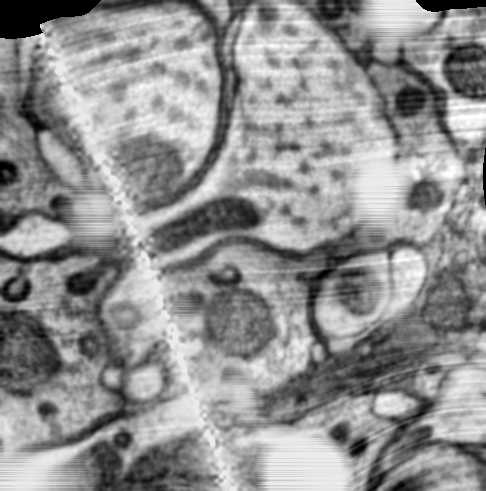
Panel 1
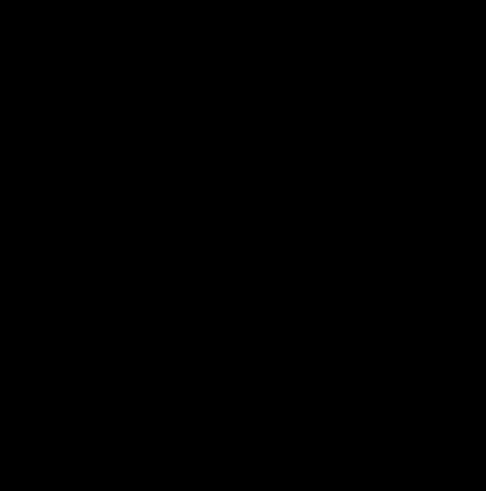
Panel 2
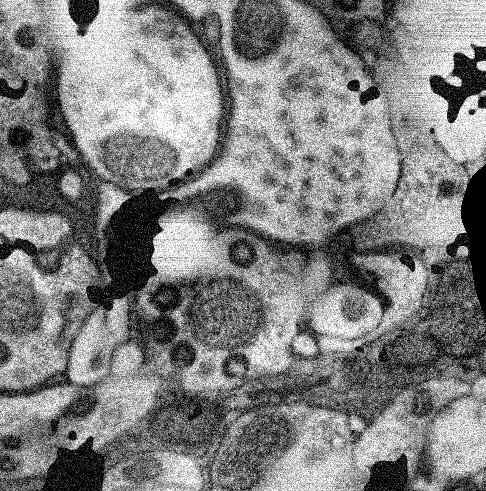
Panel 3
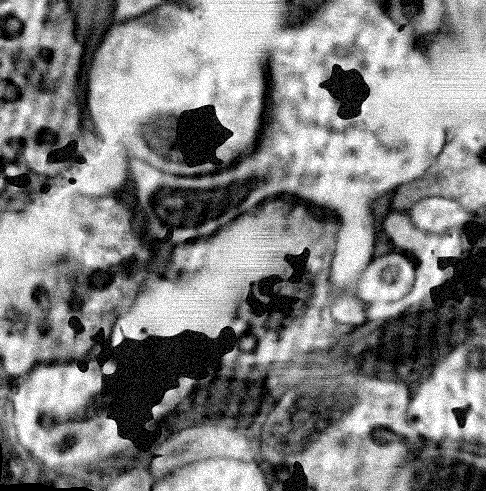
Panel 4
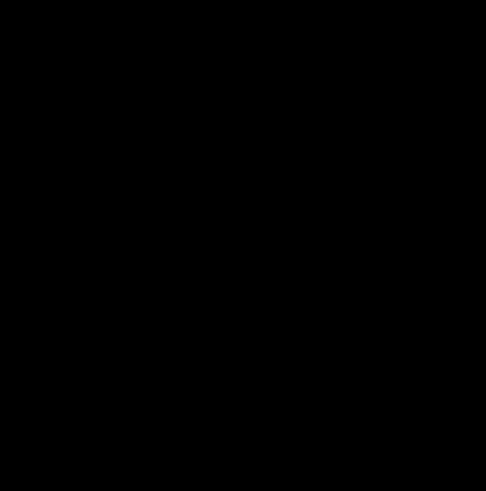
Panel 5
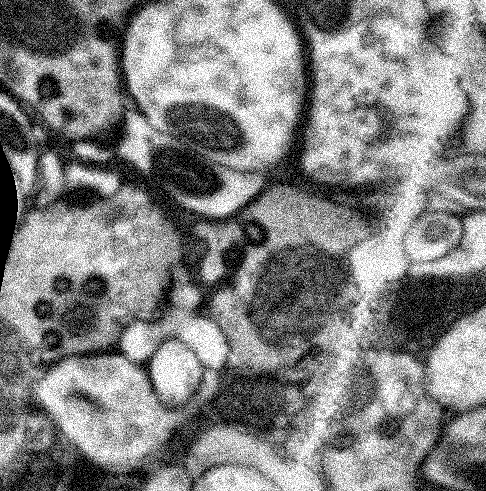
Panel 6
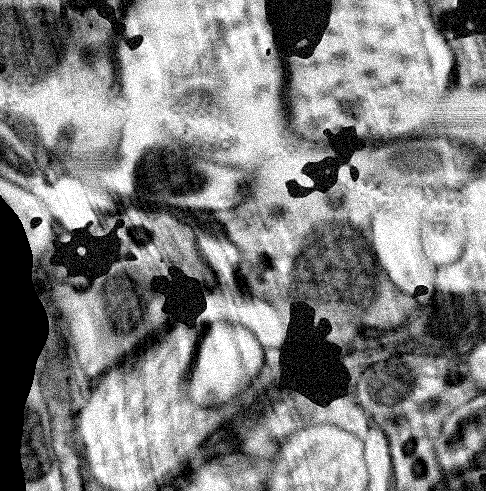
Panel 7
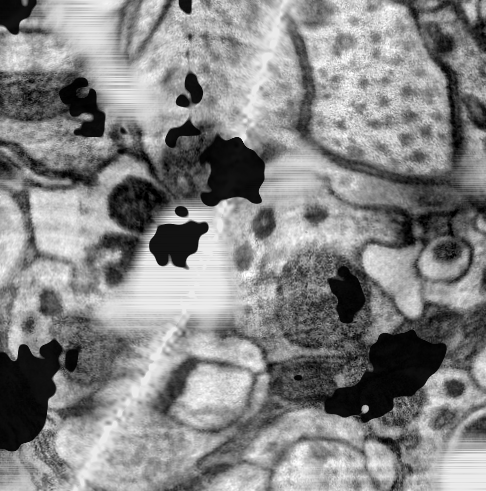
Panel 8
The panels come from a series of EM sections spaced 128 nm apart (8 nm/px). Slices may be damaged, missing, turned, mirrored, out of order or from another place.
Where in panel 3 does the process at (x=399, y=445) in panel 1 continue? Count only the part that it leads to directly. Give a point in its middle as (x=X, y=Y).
(x=463, y=439)

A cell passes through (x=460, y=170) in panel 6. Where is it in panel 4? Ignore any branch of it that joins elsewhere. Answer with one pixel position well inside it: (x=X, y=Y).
(x=433, y=214)

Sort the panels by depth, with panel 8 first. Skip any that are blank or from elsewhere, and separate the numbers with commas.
8, 7, 6, 4, 3, 1

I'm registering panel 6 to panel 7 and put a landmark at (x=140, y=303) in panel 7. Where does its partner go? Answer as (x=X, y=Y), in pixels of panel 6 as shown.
(x=88, y=321)

